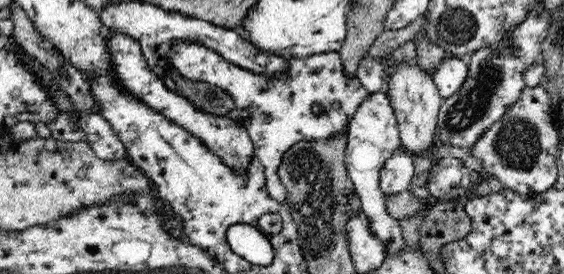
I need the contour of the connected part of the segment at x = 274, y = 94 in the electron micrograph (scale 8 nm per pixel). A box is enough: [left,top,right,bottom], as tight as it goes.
[168,41,369,203]

